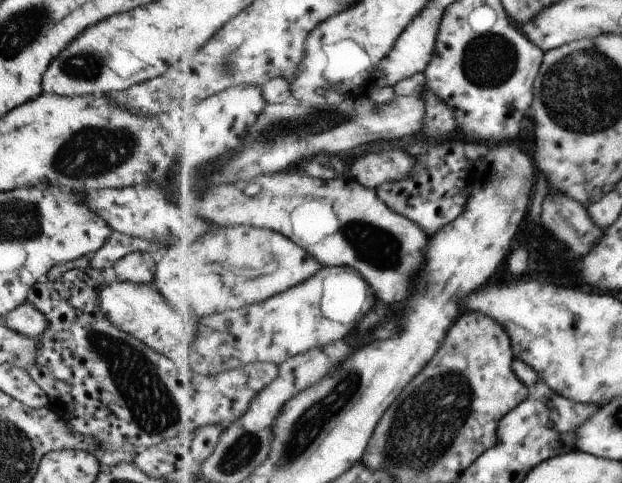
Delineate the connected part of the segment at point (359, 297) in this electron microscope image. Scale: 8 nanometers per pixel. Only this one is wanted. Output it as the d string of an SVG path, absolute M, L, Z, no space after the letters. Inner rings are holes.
M323 267L315 276L262 303L200 318L195 352L195 372L214 375L254 362L280 365L317 347L349 336L373 308L375 292L363 275L349 267Z

